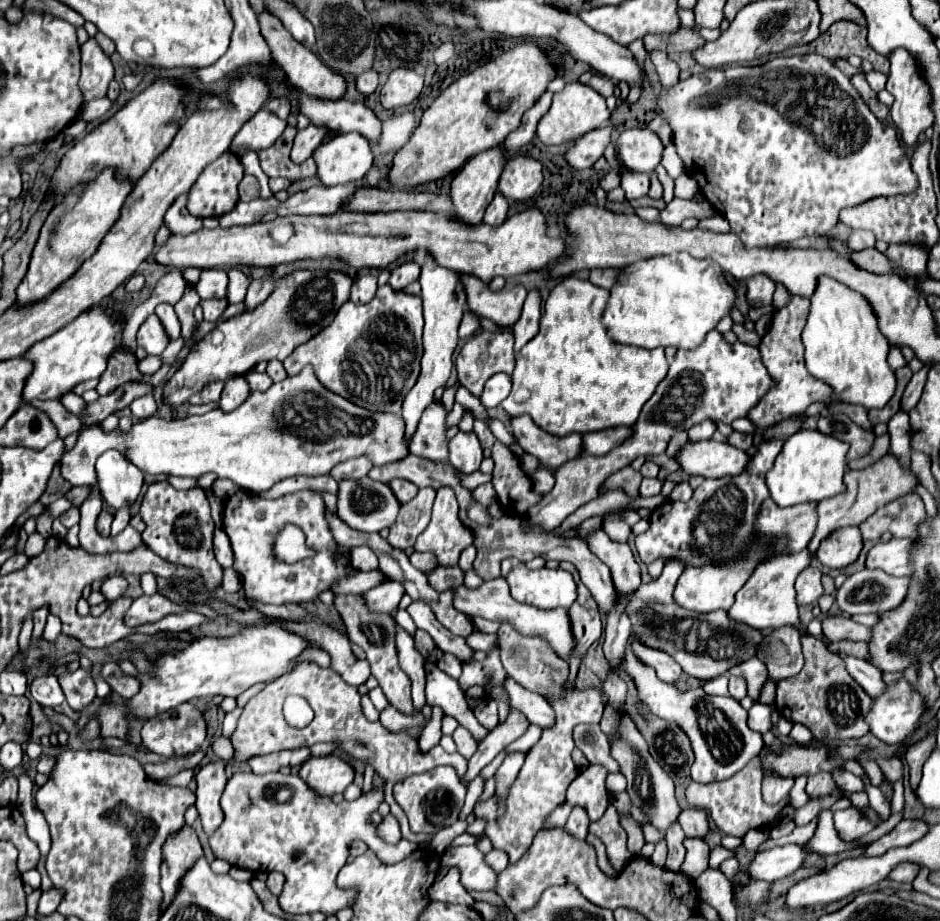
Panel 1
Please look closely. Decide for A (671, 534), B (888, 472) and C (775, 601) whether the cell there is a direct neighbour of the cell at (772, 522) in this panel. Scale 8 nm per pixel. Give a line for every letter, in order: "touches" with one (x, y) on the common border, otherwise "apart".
A: touches (758, 513)
B: touches (815, 525)
C: touches (797, 552)

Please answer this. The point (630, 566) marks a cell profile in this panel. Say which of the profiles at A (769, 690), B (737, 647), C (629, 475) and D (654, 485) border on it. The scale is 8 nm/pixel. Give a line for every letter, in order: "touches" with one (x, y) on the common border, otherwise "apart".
A: apart
B: touches (633, 590)
C: apart
D: apart

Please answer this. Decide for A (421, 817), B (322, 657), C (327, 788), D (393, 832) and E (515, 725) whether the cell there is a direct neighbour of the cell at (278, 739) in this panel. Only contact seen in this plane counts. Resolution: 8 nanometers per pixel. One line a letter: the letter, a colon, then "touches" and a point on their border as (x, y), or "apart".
A: touches (410, 776)
B: touches (316, 663)
C: touches (343, 757)
D: touches (398, 823)
E: touches (466, 770)

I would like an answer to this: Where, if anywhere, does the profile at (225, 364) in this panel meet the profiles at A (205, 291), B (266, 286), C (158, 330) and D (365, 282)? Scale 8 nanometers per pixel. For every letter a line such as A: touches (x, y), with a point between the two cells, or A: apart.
A: apart
B: touches (264, 301)
C: apart
D: touches (350, 289)

